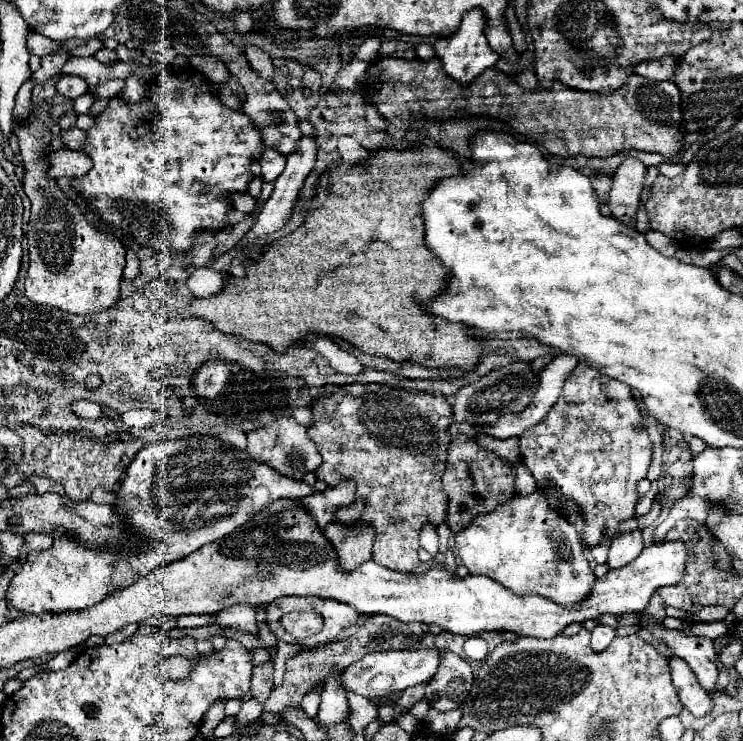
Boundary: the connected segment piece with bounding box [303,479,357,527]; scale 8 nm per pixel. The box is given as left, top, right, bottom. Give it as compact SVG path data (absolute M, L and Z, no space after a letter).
M345 479L335 487L327 487L321 493L315 493L311 497L303 499L303 505L311 509L311 513L317 519L319 527L325 527L333 521L335 511L339 507L349 507L357 499L357 485L355 479Z

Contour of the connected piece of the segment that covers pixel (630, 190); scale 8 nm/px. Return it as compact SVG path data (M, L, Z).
M627 157L619 165L609 193L609 209L615 219L633 225L645 175L647 175L647 167L635 157Z

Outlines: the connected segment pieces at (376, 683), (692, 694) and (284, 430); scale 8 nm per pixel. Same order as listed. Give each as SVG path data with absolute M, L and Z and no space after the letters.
M413 649L413 651L375 651L365 655L355 665L349 665L343 671L343 687L367 697L367 699L381 699L391 693L403 691L407 687L419 685L429 681L439 667L439 651L437 649Z
M669 657L667 665L671 669L673 685L677 687L677 693L679 693L683 707L687 707L695 717L703 717L705 713L709 713L711 699L709 699L707 691L699 685L695 673L691 673L689 665L679 657Z
M277 417L273 425L265 425L265 427L257 427L249 431L247 433L247 453L253 459L271 465L277 473L289 475L293 479L303 479L303 475L309 471L315 471L321 461L319 451L315 449L315 443L311 443L311 439L307 437L307 429L299 425L293 417Z

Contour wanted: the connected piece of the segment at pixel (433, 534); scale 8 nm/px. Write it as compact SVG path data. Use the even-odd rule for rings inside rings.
M425 523L423 529L421 529L421 547L425 551L429 551L431 555L437 553L437 545L439 545L439 533L437 533L437 527L433 523Z

